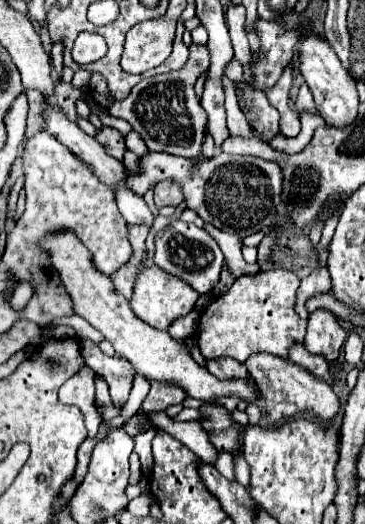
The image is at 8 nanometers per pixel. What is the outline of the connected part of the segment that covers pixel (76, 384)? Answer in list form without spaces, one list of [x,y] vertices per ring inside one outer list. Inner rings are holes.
[[[83,365],[71,379],[67,379],[61,387],[59,401],[65,405],[75,405],[85,415],[85,427],[87,427],[87,439],[93,439],[101,425],[101,415],[95,407],[95,373]]]

